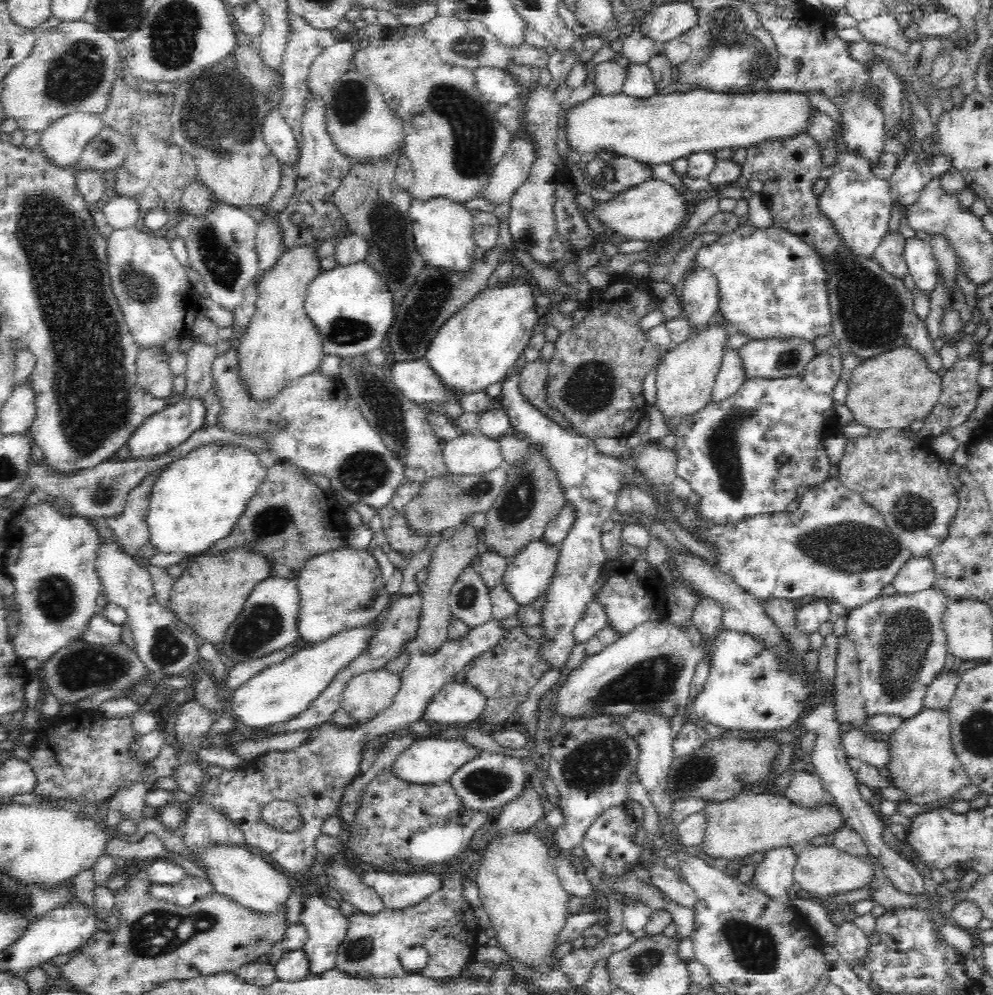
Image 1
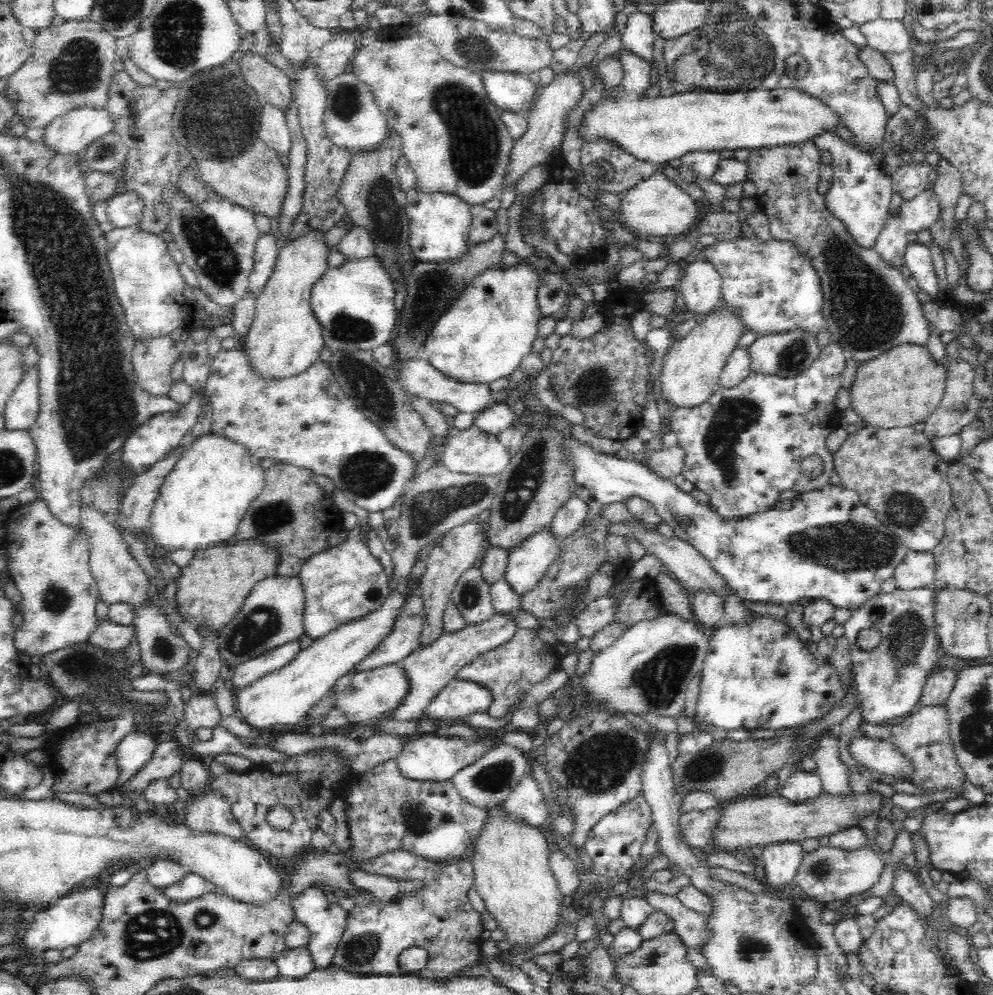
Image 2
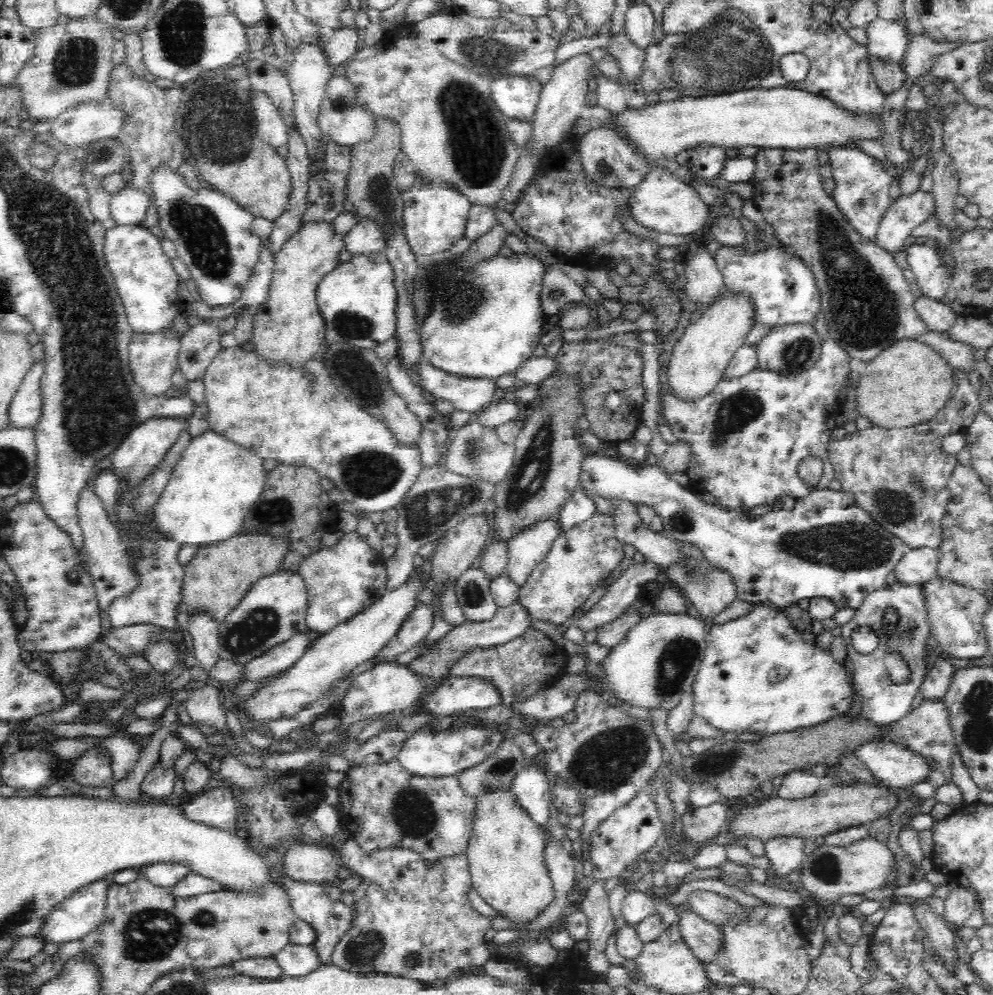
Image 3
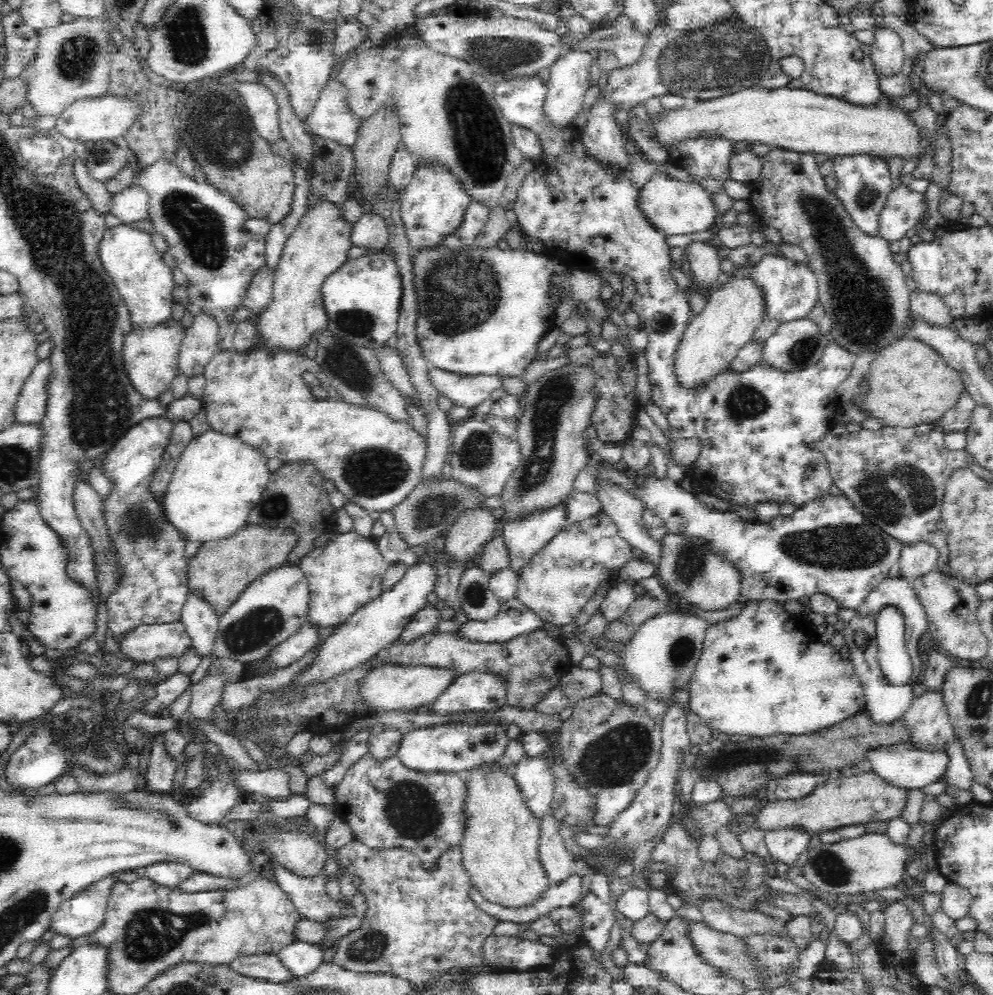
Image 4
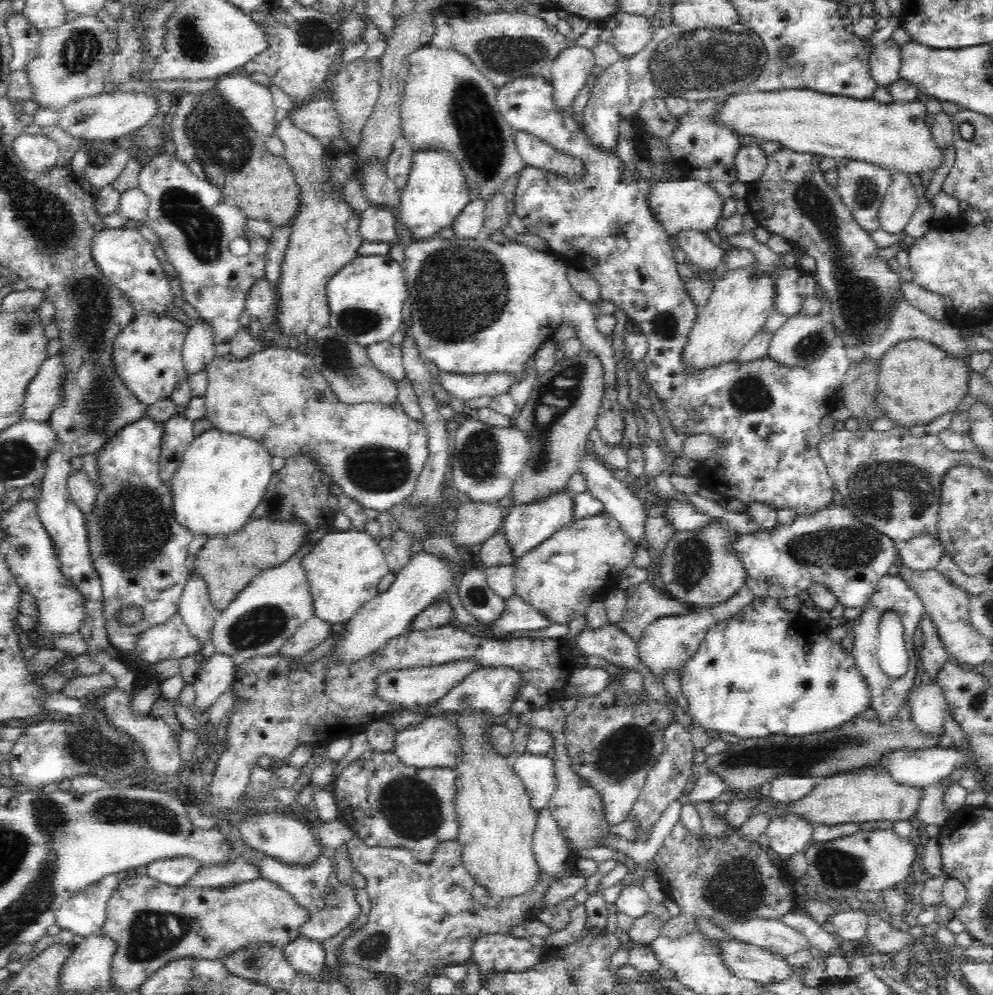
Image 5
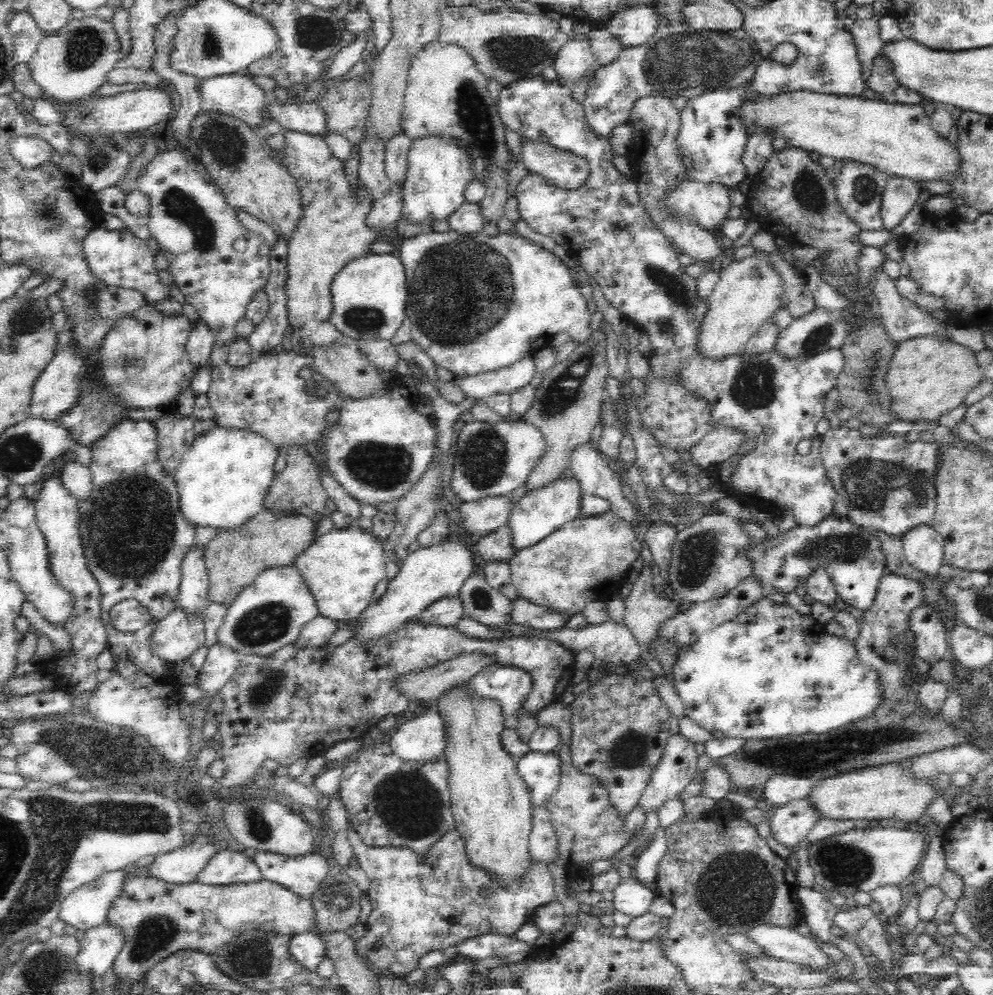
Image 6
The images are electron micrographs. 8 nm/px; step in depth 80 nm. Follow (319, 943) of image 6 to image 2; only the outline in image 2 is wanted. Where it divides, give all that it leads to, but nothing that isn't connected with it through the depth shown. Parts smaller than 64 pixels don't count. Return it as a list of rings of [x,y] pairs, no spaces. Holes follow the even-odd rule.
[[[285,947],[276,958],[275,964],[280,976],[290,979],[300,979],[316,969],[312,953],[308,947]]]

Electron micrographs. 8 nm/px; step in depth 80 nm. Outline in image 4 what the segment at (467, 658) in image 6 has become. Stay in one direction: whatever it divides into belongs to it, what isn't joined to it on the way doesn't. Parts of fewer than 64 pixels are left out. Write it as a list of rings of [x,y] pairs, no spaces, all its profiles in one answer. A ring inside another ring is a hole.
[[[382,666],[374,668],[369,676],[366,676],[362,695],[366,703],[370,703],[373,712],[381,710],[427,710],[458,678],[458,671],[454,667],[438,668],[430,666]]]

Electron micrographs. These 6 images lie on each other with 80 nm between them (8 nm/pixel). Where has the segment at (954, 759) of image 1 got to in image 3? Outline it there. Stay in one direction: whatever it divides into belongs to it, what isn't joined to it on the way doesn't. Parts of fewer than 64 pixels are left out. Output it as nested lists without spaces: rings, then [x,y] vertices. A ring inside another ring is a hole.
[[[924,697],[912,712],[903,716],[898,722],[890,724],[890,730],[884,734],[883,740],[891,740],[893,743],[902,745],[920,755],[934,757],[934,770],[932,770],[928,782],[935,786],[951,782],[950,753],[955,748],[955,742],[943,699]]]

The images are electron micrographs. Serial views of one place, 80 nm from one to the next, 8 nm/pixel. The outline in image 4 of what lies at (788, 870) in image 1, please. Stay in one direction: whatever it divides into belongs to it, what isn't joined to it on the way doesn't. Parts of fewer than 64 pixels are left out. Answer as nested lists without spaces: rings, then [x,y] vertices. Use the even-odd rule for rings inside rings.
[[[804,828],[770,829],[766,833],[766,846],[774,861],[792,866],[808,847],[811,834]]]

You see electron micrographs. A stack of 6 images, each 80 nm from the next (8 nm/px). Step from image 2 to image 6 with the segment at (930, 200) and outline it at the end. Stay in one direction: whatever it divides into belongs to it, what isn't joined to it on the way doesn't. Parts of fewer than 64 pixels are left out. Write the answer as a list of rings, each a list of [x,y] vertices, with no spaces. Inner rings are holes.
[[[887,175],[882,193],[881,217],[884,228],[892,230],[917,204],[920,189],[913,180]]]

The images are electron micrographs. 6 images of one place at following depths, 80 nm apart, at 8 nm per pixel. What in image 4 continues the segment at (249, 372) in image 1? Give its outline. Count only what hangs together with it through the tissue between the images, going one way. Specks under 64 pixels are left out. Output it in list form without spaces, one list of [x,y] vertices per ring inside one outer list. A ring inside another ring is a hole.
[[[316,199],[307,205],[274,270],[272,302],[258,316],[257,334],[262,338],[260,347],[300,352],[303,346],[309,345],[312,334],[328,328],[322,284],[348,260],[348,250],[354,246],[350,237],[353,226],[354,223],[342,217],[342,208],[334,201]]]

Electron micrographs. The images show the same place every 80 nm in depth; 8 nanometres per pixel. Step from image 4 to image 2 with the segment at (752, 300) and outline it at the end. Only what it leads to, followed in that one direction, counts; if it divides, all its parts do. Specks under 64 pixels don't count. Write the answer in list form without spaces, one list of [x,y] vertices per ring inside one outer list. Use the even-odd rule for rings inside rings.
[[[720,303],[702,315],[697,325],[682,340],[675,342],[665,356],[661,386],[667,403],[681,408],[694,408],[712,396],[720,388],[719,379],[723,369],[745,331],[742,313],[728,304]]]

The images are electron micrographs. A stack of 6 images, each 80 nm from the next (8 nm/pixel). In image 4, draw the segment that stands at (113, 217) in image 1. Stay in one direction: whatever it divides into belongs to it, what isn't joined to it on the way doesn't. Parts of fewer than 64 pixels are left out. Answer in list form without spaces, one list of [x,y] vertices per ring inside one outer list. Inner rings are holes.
[[[138,184],[128,186],[112,198],[110,212],[120,219],[122,225],[148,219],[149,194]]]

